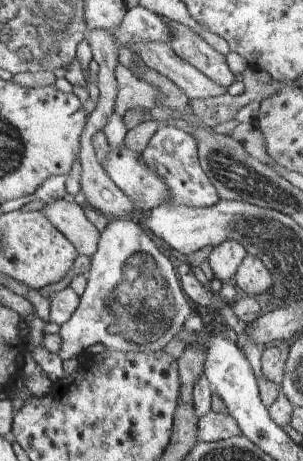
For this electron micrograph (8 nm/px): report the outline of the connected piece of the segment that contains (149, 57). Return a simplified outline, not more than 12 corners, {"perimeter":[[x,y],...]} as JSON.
{"perimeter":[[163,42],[131,50],[145,66],[167,76],[190,100],[221,96],[203,72]]}

